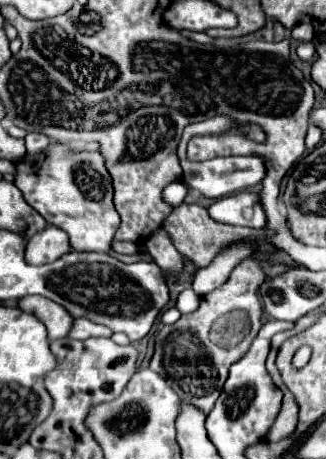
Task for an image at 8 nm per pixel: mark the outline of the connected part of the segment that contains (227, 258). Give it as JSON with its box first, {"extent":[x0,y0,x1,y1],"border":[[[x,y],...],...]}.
{"extent":[193,243,255,297],"border":[[[235,243],[235,247],[231,249],[225,249],[221,255],[217,255],[217,259],[205,267],[205,269],[199,269],[197,275],[195,275],[195,281],[193,281],[193,291],[199,295],[199,297],[205,297],[207,293],[211,293],[213,289],[221,287],[231,269],[245,257],[253,255],[255,253],[255,247],[247,245],[247,243]]]}

